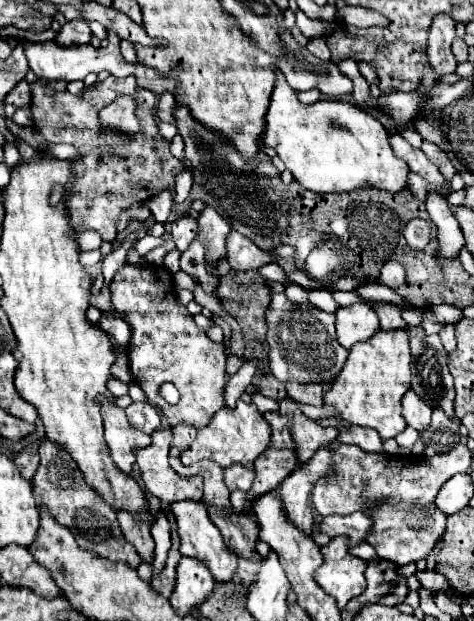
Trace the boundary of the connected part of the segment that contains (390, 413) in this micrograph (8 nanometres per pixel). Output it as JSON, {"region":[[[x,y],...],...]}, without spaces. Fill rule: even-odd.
{"region":[[[379,329],[371,339],[355,343],[349,357],[331,381],[331,391],[325,395],[325,403],[333,405],[337,413],[353,423],[375,429],[383,439],[395,437],[405,429],[405,419],[401,415],[401,397],[411,385],[411,351],[407,329],[383,331]]]}

